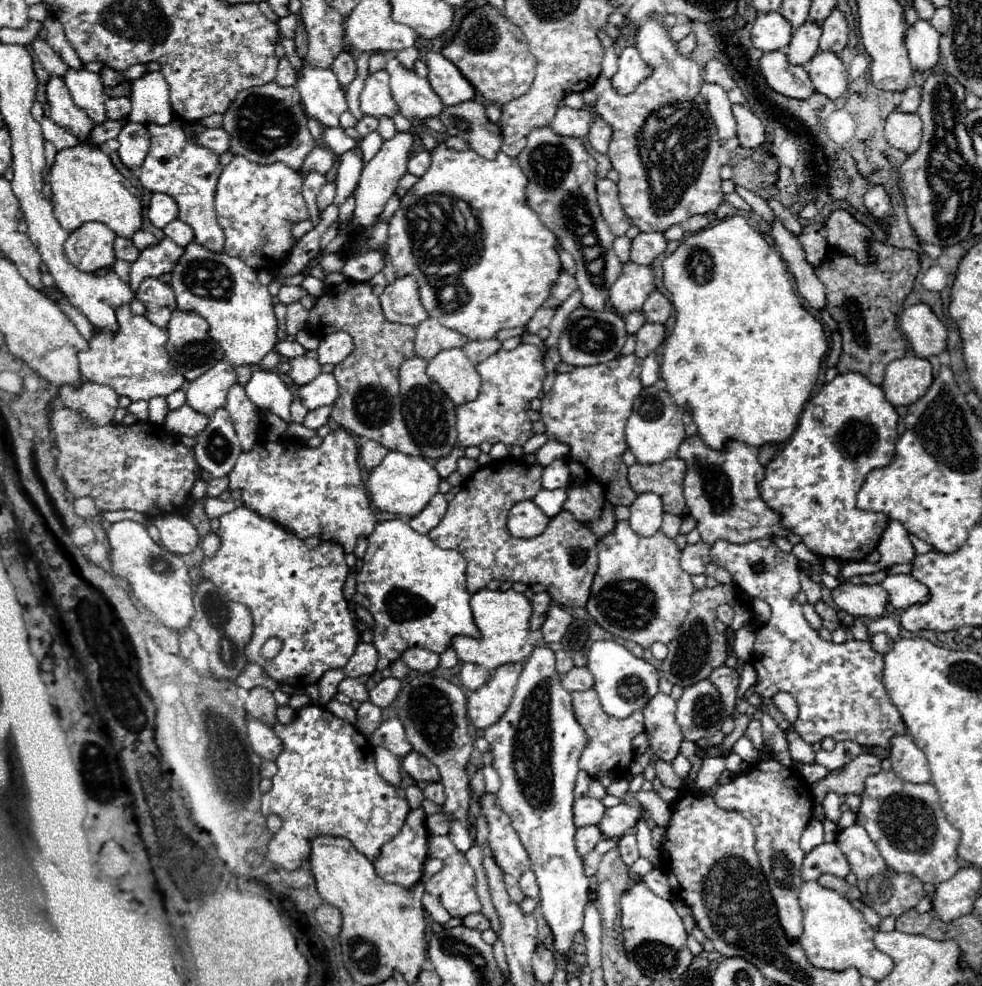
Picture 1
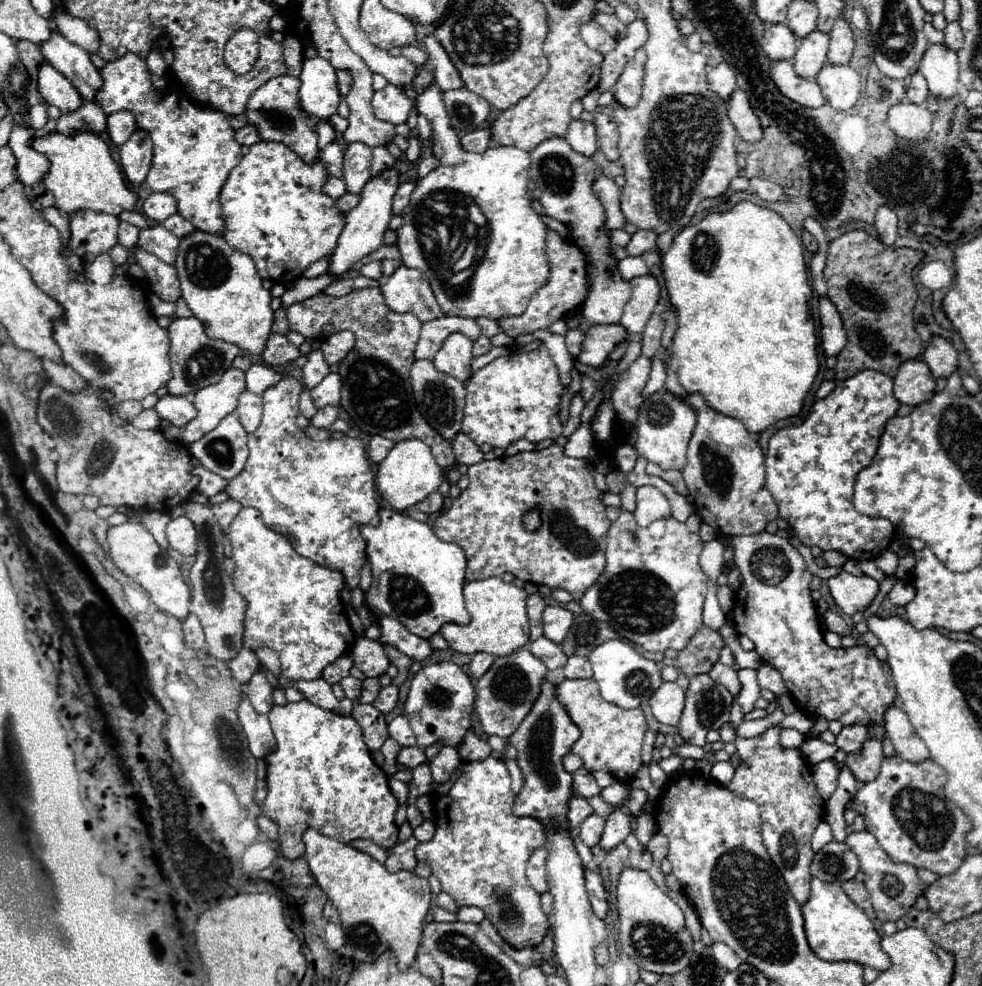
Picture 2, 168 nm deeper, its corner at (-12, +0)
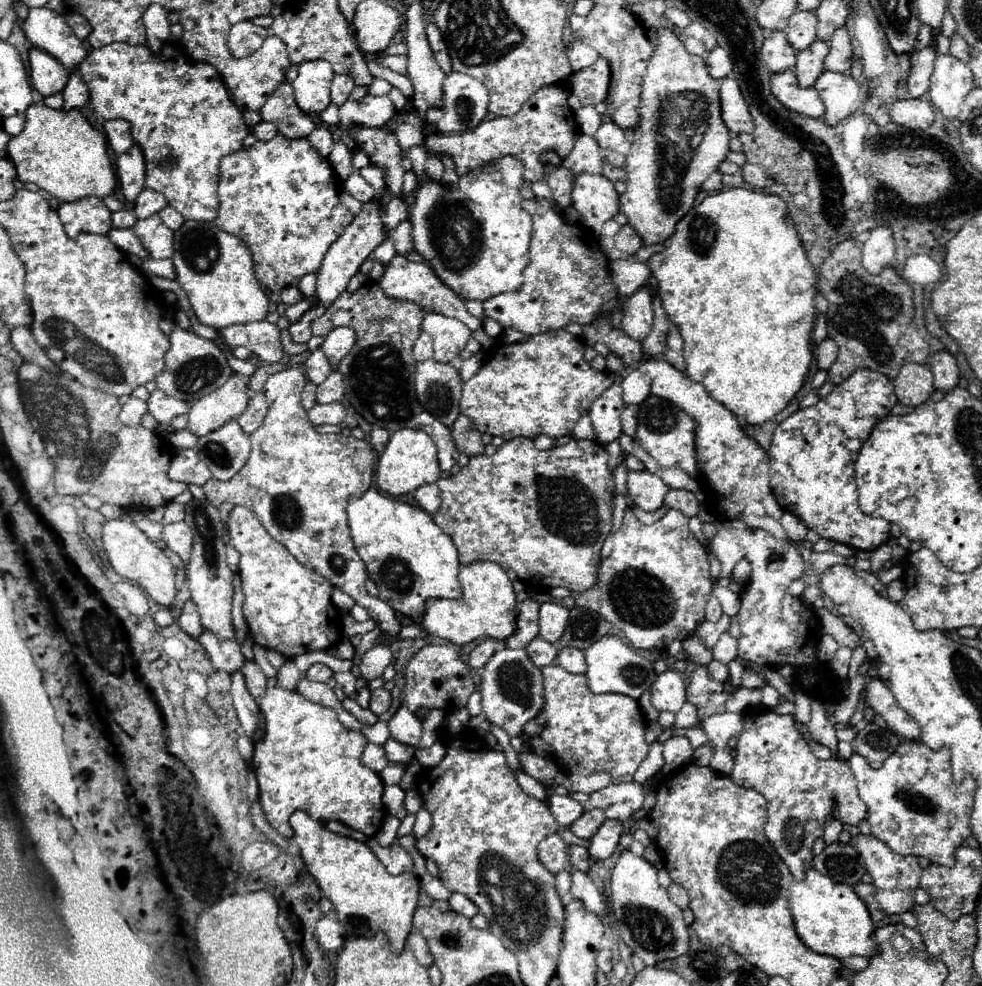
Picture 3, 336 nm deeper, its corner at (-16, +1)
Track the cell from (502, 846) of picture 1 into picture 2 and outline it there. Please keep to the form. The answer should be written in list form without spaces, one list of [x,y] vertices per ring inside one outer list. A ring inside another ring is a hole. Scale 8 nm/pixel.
[[[488,756],[486,760],[462,762],[460,770],[462,776],[452,784],[450,792],[446,796],[442,794],[434,798],[436,832],[432,840],[418,844],[414,848],[414,854],[418,860],[426,862],[432,868],[432,874],[440,880],[442,890],[448,892],[458,906],[482,908],[486,918],[492,922],[506,944],[514,948],[538,946],[550,930],[550,920],[542,912],[540,894],[526,880],[526,864],[532,852],[546,842],[546,828],[536,818],[516,816],[512,812],[516,798],[510,790],[510,774],[500,758]]]

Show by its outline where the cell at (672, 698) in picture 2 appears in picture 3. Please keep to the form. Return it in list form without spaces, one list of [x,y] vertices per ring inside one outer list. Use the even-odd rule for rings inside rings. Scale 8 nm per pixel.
[[[678,671],[660,673],[658,681],[652,685],[652,705],[660,711],[678,713],[684,703],[686,703],[684,675]]]

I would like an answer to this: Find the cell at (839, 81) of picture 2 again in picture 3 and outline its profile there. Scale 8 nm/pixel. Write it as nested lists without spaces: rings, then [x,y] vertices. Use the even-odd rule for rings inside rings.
[[[822,71],[814,87],[824,99],[826,105],[824,119],[828,123],[838,123],[862,107],[860,83],[850,73]]]

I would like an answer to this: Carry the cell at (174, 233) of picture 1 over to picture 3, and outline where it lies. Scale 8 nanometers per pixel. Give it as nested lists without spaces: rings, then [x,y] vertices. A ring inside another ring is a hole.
[[[166,207],[164,211],[160,211],[160,217],[162,217],[162,221],[172,229],[172,231],[178,231],[182,225],[184,225],[184,217],[176,211],[176,209],[172,209],[172,207]]]

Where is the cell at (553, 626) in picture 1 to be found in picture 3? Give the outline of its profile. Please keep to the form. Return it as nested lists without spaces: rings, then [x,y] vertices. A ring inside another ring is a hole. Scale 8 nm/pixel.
[[[542,603],[540,609],[540,635],[550,641],[556,643],[568,625],[570,619],[570,611],[558,603]]]

